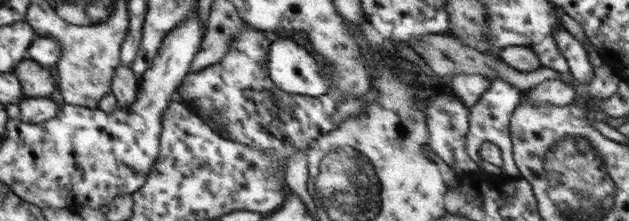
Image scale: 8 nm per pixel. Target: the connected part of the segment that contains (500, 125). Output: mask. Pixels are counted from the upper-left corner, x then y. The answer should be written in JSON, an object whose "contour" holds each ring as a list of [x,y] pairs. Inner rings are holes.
{"contour":[[[502,78],[491,79],[491,86],[487,92],[475,102],[470,108],[471,127],[468,128],[467,134],[467,151],[469,156],[476,162],[483,160],[480,148],[484,143],[492,142],[496,144],[502,152],[502,170],[503,175],[512,178],[518,178],[520,169],[516,165],[513,156],[513,143],[510,135],[510,118],[515,108],[520,103],[521,90],[516,88],[511,81]]]}

